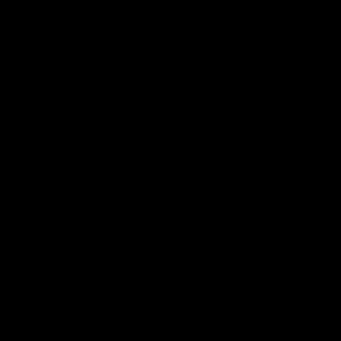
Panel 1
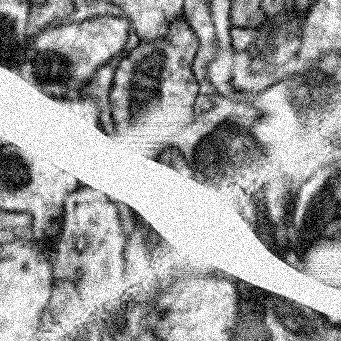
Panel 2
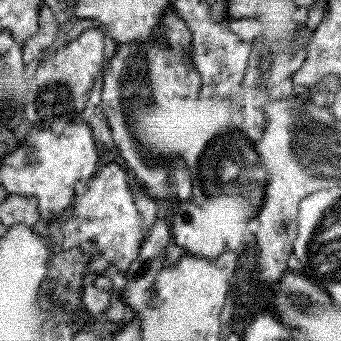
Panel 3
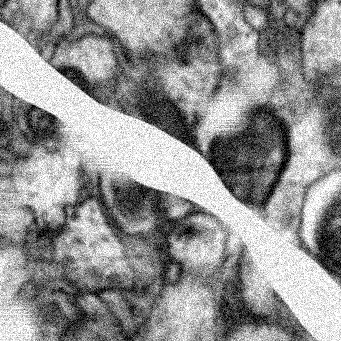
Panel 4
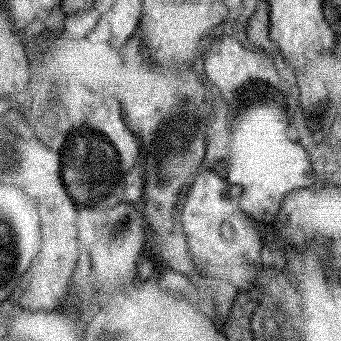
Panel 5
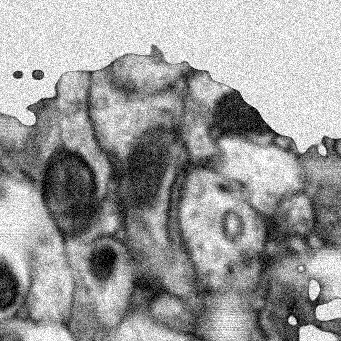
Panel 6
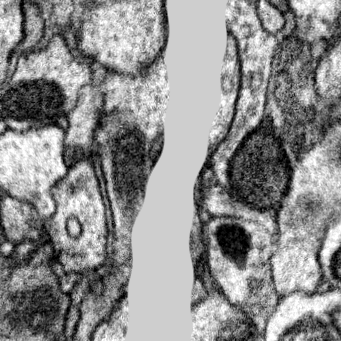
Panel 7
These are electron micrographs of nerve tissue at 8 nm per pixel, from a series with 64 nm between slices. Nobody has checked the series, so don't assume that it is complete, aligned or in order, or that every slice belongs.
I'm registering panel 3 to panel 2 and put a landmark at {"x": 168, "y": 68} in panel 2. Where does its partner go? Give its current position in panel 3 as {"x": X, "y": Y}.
{"x": 157, "y": 62}

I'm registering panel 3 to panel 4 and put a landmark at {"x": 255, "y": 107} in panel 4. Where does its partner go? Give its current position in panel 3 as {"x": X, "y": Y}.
{"x": 234, "y": 125}

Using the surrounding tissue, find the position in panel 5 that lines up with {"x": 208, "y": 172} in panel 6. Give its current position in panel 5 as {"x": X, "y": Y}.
{"x": 214, "y": 176}

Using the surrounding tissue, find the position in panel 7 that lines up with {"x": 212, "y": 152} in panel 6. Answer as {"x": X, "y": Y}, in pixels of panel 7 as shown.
{"x": 69, "y": 143}

